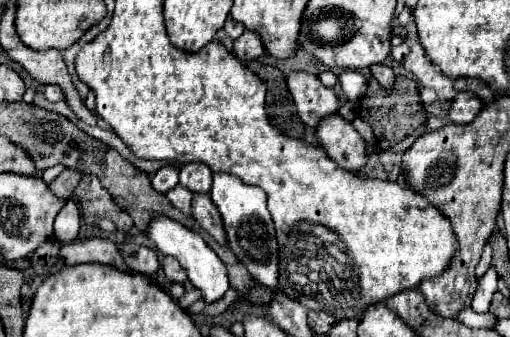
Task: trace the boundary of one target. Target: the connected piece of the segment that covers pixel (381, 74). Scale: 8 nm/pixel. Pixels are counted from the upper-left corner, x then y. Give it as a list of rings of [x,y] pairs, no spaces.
[[[384,63],[372,65],[370,71],[372,71],[372,75],[374,75],[382,85],[390,85],[390,83],[394,83],[394,79],[396,79],[394,71],[392,71],[388,65],[384,65]]]

